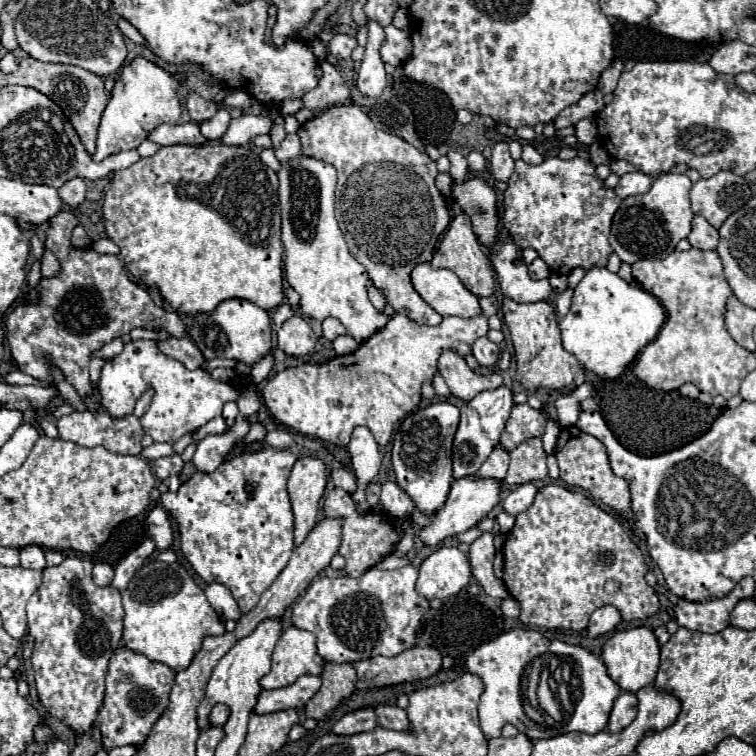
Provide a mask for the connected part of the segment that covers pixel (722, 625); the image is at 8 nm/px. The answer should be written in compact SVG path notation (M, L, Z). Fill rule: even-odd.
M744 577L730 595L706 603L692 603L686 599L680 599L674 613L676 613L676 623L680 627L692 629L692 631L702 631L702 633L718 633L730 625L730 611L734 605L744 599L744 597L754 597L754 579Z

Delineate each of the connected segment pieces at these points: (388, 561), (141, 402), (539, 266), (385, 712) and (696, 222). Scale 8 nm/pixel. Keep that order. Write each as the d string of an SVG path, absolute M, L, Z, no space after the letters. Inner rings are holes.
M390 553L390 555L382 557L382 561L376 563L374 567L378 567L378 569L398 569L398 567L402 567L402 565L408 565L408 563L410 563L408 559L400 559L400 557L396 557L394 553Z
M146 389L144 395L136 401L136 407L134 407L134 415L136 417L142 417L146 413L146 409L150 407L150 401L152 401L152 393L154 393L152 389Z
M538 257L538 259L534 259L534 261L528 265L528 275L530 275L532 279L544 279L544 277L550 277L552 273L550 273L550 269L546 267L546 263L542 263L542 259Z
M378 705L376 707L376 715L378 715L378 725L386 727L386 729L394 729L394 731L410 731L410 721L406 717L406 711L400 707L392 707L392 705Z
M700 215L692 219L692 231L688 235L688 241L696 249L716 249L718 245L718 231Z

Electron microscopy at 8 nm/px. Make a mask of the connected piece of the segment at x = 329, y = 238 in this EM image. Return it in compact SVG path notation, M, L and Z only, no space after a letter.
M298 155L294 159L282 161L280 163L280 189L278 189L278 197L280 197L280 211L282 211L282 243L284 243L284 271L286 271L286 279L288 283L300 293L300 307L304 311L306 317L324 321L326 317L336 317L342 321L342 325L346 327L346 331L358 341L362 343L364 339L368 339L374 331L382 329L388 323L388 317L378 311L370 299L368 299L368 291L366 291L366 283L368 283L368 273L366 269L350 255L344 235L338 227L336 215L334 215L334 189L336 189L336 169L320 159L308 157L308 155Z

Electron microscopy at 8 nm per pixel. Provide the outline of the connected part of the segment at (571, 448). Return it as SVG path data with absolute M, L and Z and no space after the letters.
M564 427L558 437L554 455L558 459L560 479L566 485L588 491L596 501L602 501L604 505L608 505L612 509L618 509L618 511L630 509L628 483L624 479L618 479L610 471L610 461L606 459L606 451L602 451L602 443L598 443L598 439L594 439L592 435L582 435L582 431L578 431L576 427Z

